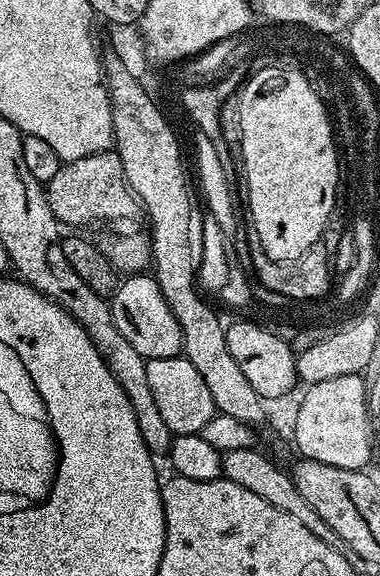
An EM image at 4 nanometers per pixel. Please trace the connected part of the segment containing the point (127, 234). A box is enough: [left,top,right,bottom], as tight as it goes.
[45,149,143,277]

